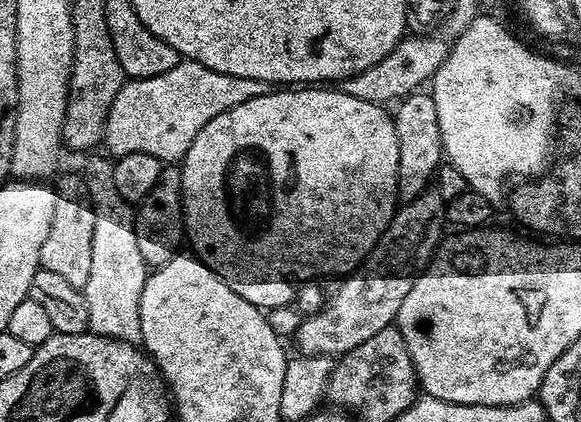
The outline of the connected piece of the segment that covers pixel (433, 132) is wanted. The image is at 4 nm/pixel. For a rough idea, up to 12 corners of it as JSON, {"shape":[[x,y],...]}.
{"shape":[[420,89],[398,100],[398,202],[432,186],[444,162],[437,105]]}

